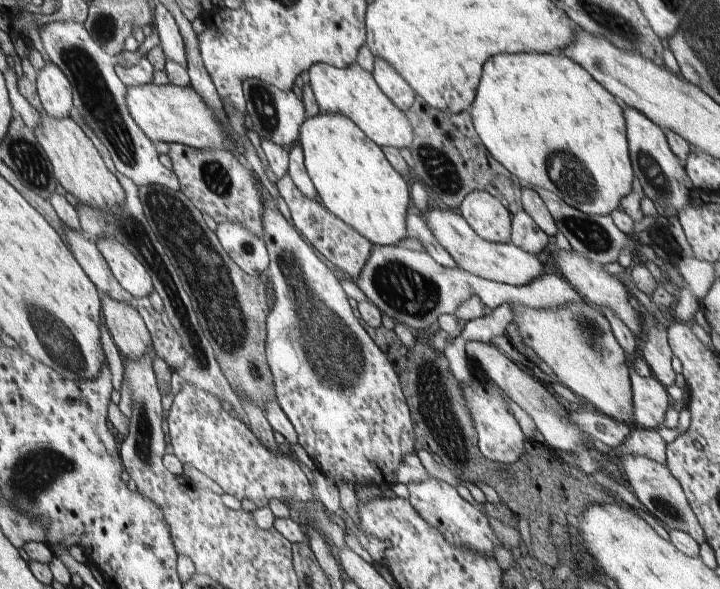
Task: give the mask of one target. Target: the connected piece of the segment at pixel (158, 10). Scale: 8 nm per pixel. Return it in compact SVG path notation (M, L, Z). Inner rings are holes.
M160 2L155 4L155 27L158 31L160 46L171 61L187 66L185 44L173 14Z

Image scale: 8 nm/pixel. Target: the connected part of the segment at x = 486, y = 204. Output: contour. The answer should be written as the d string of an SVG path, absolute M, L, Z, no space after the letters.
M486 191L465 196L458 211L481 237L491 243L510 242L510 212L501 200Z

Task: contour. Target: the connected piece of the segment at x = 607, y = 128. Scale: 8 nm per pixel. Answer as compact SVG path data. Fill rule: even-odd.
M506 53L493 56L485 64L484 74L481 76L480 86L477 88L477 96L469 112L473 115L473 123L476 125L478 136L481 137L481 141L490 154L497 161L501 161L514 176L517 176L523 185L553 192L568 206L577 208L587 215L610 215L614 210L620 209L621 200L632 192L635 174L629 157L627 126L622 103L613 94L610 94L587 70L584 70L582 65L562 53Z

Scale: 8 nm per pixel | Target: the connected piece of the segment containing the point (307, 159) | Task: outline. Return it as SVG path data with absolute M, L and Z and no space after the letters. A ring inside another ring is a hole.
M340 113L307 116L299 135L305 167L320 203L374 246L400 244L406 238L404 224L410 190L402 175L388 162L383 148L376 146L350 117Z

